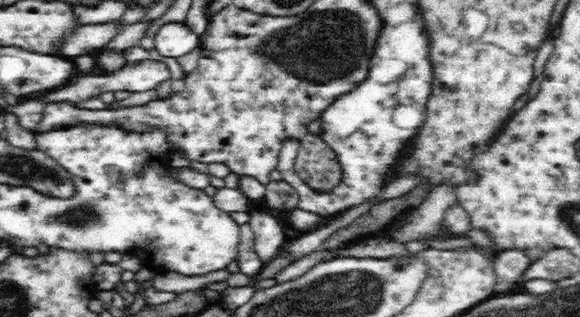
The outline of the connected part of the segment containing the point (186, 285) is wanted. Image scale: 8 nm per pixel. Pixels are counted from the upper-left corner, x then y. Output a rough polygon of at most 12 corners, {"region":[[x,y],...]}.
{"region":[[226,271],[204,276],[178,272],[157,274],[151,286],[156,292],[179,295],[198,291],[212,282],[226,281]]}

